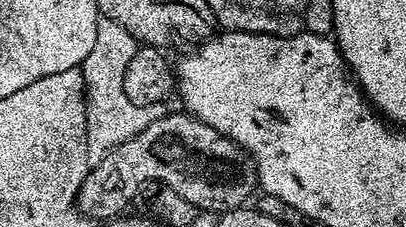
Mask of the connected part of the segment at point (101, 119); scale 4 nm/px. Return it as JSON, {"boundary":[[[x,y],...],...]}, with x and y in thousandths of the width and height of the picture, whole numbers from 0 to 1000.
{"boundary":[[[244,75],[236,123],[236,194],[227,194],[227,229],[202,269],[200,317],[212,357],[212,577],[217,581],[217,705],[224,731],[246,722],[276,652],[305,634],[305,617],[325,617],[365,546],[414,498],[406,463],[347,467],[325,458],[305,410],[305,300],[315,300],[315,264],[325,264],[345,189],[310,137],[286,88]]]}

